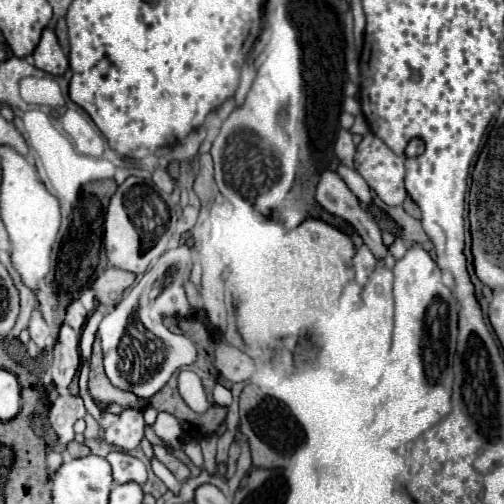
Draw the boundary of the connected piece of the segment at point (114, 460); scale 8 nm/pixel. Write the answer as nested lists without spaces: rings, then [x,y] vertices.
[[[112,451],[106,461],[112,465],[112,477],[116,483],[146,483],[146,465],[140,459],[126,455],[124,451]]]

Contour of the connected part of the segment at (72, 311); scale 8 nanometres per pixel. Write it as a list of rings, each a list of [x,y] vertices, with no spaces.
[[[80,299],[72,301],[70,307],[68,307],[68,311],[66,311],[66,323],[68,323],[72,329],[80,331],[82,325],[86,323],[86,319],[88,319],[88,311],[86,311],[86,307],[82,305],[82,301],[80,301]]]

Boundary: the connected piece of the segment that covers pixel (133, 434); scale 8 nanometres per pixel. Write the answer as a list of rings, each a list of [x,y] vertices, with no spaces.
[[[82,365],[80,371],[80,397],[84,397],[84,405],[88,409],[88,413],[96,419],[96,423],[102,429],[102,435],[106,439],[106,443],[116,445],[124,451],[132,451],[140,445],[142,437],[144,437],[144,419],[142,419],[142,411],[136,407],[128,407],[122,409],[120,413],[110,413],[100,409],[94,399],[88,395],[86,391],[88,385],[88,367]]]

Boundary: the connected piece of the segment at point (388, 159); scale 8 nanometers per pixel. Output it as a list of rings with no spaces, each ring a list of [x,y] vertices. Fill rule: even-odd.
[[[374,133],[364,135],[358,145],[354,169],[386,205],[398,207],[404,203],[404,159],[392,153]]]

